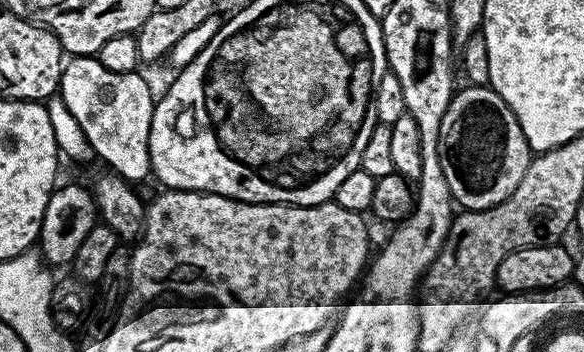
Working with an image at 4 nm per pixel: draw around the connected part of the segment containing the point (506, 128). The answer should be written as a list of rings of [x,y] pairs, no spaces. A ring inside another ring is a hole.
[[[467,85],[464,88],[464,91],[459,89],[452,94],[451,104],[445,109],[445,117],[441,117],[439,160],[441,173],[445,173],[445,181],[449,181],[452,200],[460,208],[480,211],[505,201],[511,196],[513,189],[521,185],[521,177],[525,177],[533,152],[525,141],[525,133],[521,133],[521,125],[513,109],[505,105],[505,101],[493,88],[489,85]]]

